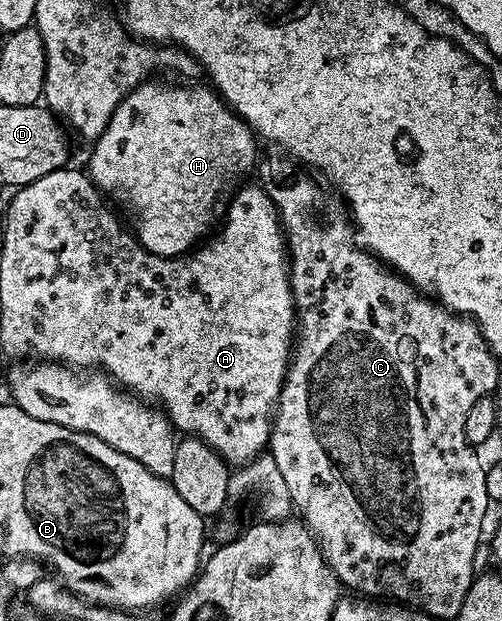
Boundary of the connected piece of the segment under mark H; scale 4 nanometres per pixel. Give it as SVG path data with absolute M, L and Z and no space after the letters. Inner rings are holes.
M147 80L143 82L142 85L135 88L132 93L127 94L125 100L118 105L116 112L112 116L112 120L108 122L108 128L106 128L101 137L93 143L94 151L90 154L88 173L90 175L90 181L102 191L107 199L113 200L113 198L115 198L115 200L130 213L130 218L134 221L134 226L132 225L133 233L143 248L151 250L156 256L177 258L185 255L187 252L193 251L195 247L223 221L232 195L243 185L244 179L242 179L242 177L254 166L254 157L258 154L259 143L256 141L256 135L254 131L251 130L250 125L246 123L240 115L234 113L234 111L227 106L226 101L222 99L222 95L209 85L206 85L207 87L198 86L202 84L169 86L166 82L154 81L155 80Z

